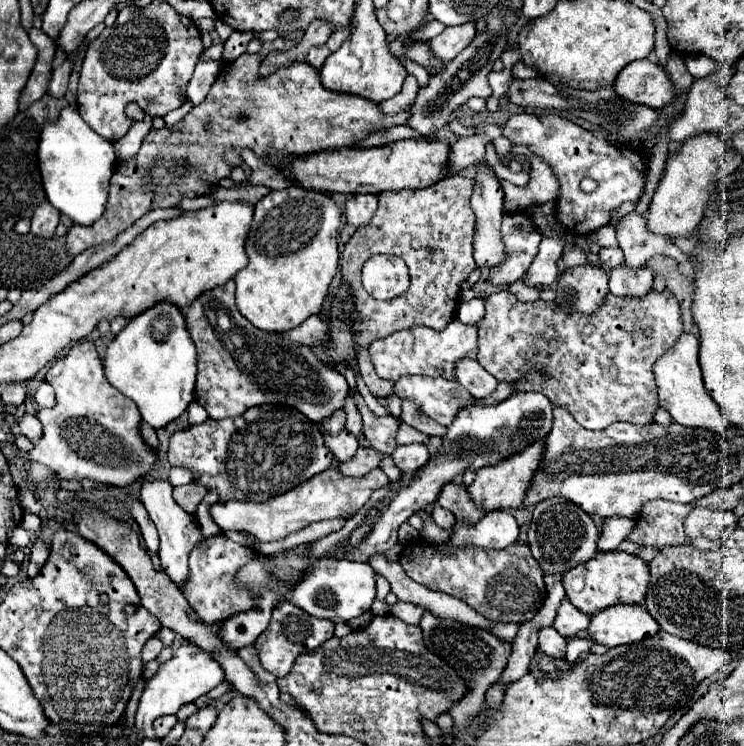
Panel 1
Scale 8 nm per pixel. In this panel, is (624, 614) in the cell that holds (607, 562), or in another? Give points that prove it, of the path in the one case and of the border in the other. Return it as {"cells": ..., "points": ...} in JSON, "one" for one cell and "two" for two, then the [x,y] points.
{"cells":"two","points":[[591,616],[598,614],[598,611],[601,611],[602,609],[605,609],[606,607],[612,605],[643,603]]}

